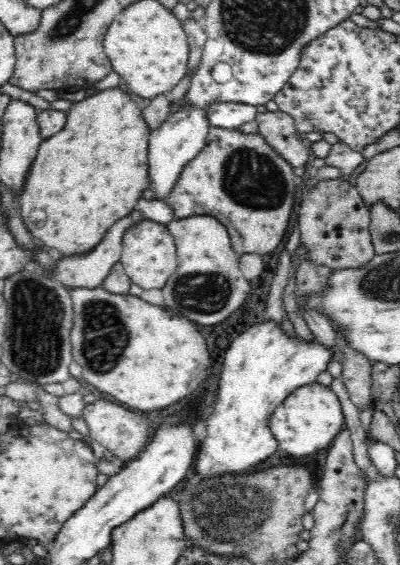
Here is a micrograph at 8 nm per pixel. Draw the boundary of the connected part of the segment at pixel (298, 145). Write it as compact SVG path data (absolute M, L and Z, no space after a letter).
M263 112L256 117L258 133L291 167L304 166L309 150L298 139L295 120L285 112Z

